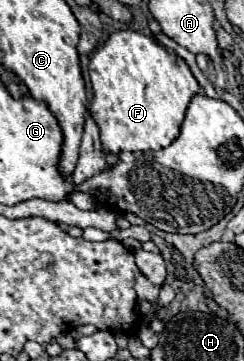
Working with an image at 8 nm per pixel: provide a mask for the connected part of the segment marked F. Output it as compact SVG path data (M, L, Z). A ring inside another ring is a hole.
M119 30L109 36L109 40L91 56L89 62L89 78L91 78L91 102L89 114L99 126L101 148L111 154L119 152L145 152L145 150L161 150L169 146L177 136L181 122L185 118L185 110L191 98L199 92L199 84L191 74L185 60L171 56L163 46L159 46L153 38L147 38L141 32Z

